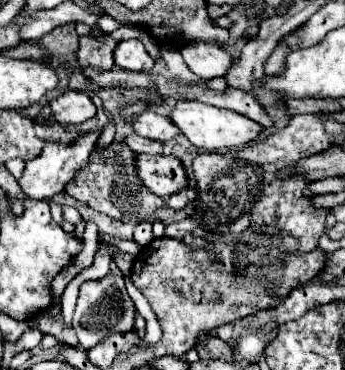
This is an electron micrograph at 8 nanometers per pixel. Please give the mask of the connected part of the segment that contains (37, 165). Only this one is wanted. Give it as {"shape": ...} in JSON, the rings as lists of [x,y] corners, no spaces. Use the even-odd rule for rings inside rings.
{"shape":[[[93,131],[93,133],[87,133],[87,135],[81,135],[73,145],[59,145],[59,143],[45,143],[45,149],[43,153],[33,159],[33,161],[27,161],[25,165],[25,171],[21,175],[21,179],[17,181],[23,195],[27,199],[35,199],[35,201],[43,201],[43,199],[49,199],[57,193],[61,193],[65,189],[65,185],[73,179],[73,175],[77,173],[79,167],[83,167],[93,151],[93,145],[97,141],[97,137],[101,135],[101,131]]]}

